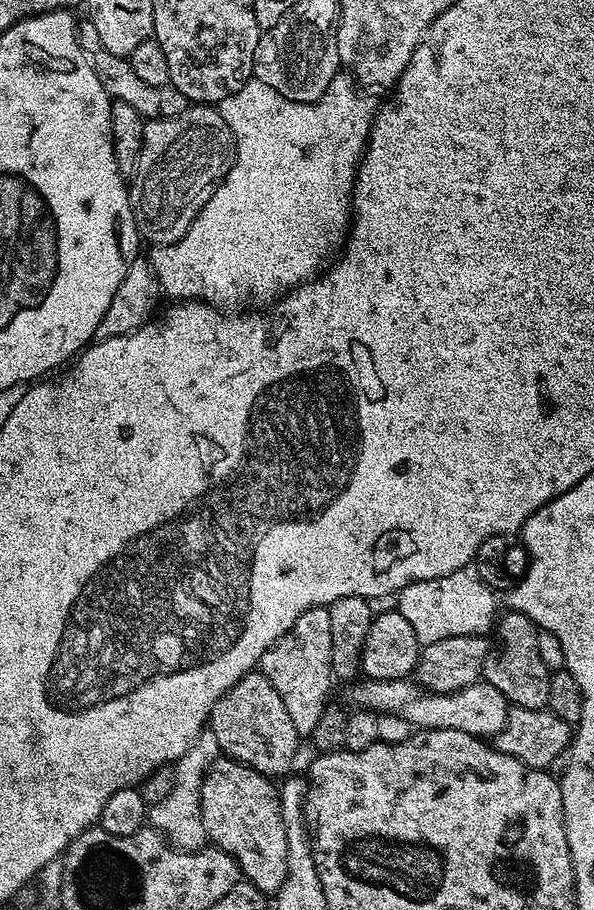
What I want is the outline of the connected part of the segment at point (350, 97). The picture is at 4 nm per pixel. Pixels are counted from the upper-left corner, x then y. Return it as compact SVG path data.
M338 74L330 82L327 90L320 95L319 100L311 104L303 104L297 100L285 100L282 94L278 94L278 90L266 86L266 82L253 78L244 83L242 90L238 90L234 94L230 94L230 98L220 101L218 110L230 126L230 130L236 139L236 161L227 179L227 183L232 184L232 188L236 192L217 191L214 199L206 202L206 206L200 211L198 218L194 218L190 230L186 230L186 234L182 238L178 238L178 242L161 244L151 249L150 263L160 283L161 293L165 297L176 296L172 298L180 302L197 299L213 306L224 306L224 303L236 304L243 292L248 296L273 296L272 298L276 298L295 288L296 285L313 279L321 271L320 263L335 248L337 251L343 245L350 227L352 185L356 182L356 169L361 156L364 155L364 146L352 144L352 140L348 140L348 136L360 136L364 145L367 144L368 131L372 128L372 118L376 115L378 107L377 101L360 100L355 87L357 88L357 85L351 75Z

